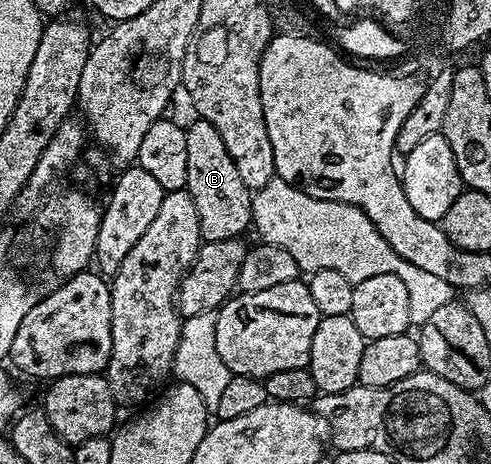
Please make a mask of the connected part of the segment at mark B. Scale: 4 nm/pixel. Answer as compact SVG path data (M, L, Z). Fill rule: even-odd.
M195 119L192 125L186 126L186 131L185 147L189 151L189 175L187 176L186 190L193 199L193 204L197 206L197 219L201 227L203 241L243 237L246 234L246 229L252 228L251 198L253 190L245 187L245 183L241 183L241 174L237 172L237 163L233 163L229 151L225 151L225 142L221 139L221 135L217 135L217 127L213 127L213 123Z

